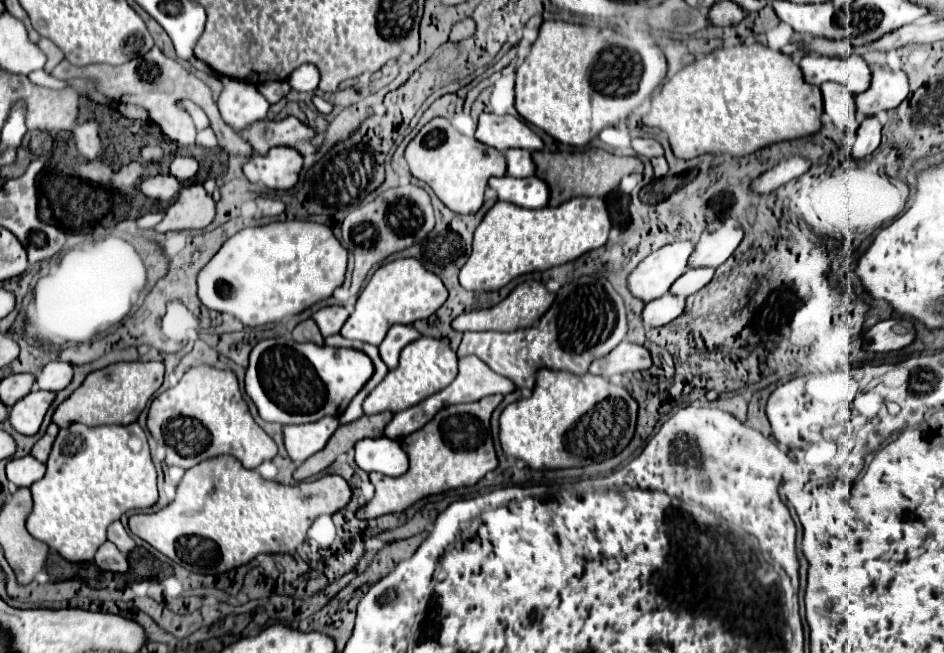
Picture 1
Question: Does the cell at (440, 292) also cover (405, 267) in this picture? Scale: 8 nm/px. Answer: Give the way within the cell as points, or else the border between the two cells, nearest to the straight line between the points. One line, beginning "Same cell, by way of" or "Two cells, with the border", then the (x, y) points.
Same cell, by way of (408, 278)

